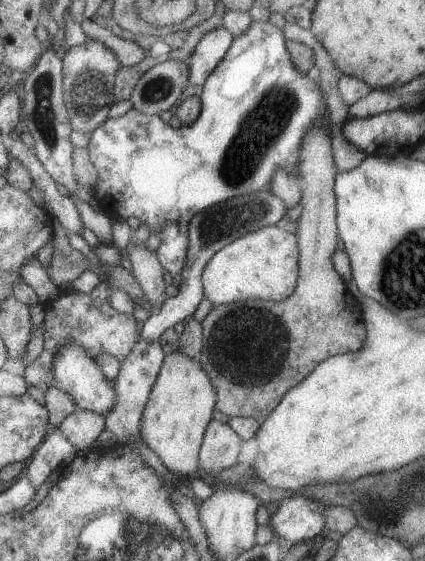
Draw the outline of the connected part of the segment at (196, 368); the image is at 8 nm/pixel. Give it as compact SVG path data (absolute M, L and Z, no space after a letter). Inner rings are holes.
M178 349L164 355L141 415L140 432L148 449L179 483L199 473L198 450L215 402L215 390L197 357L183 356Z

